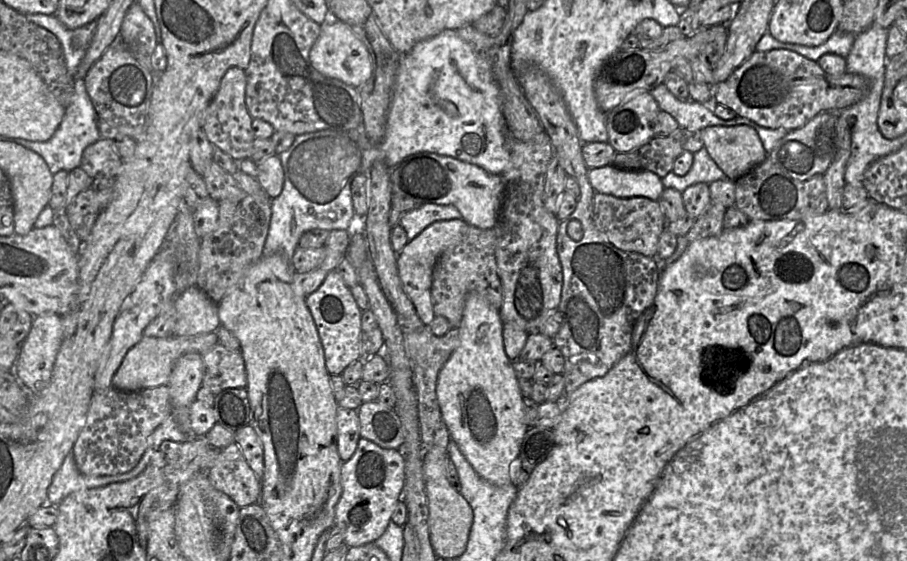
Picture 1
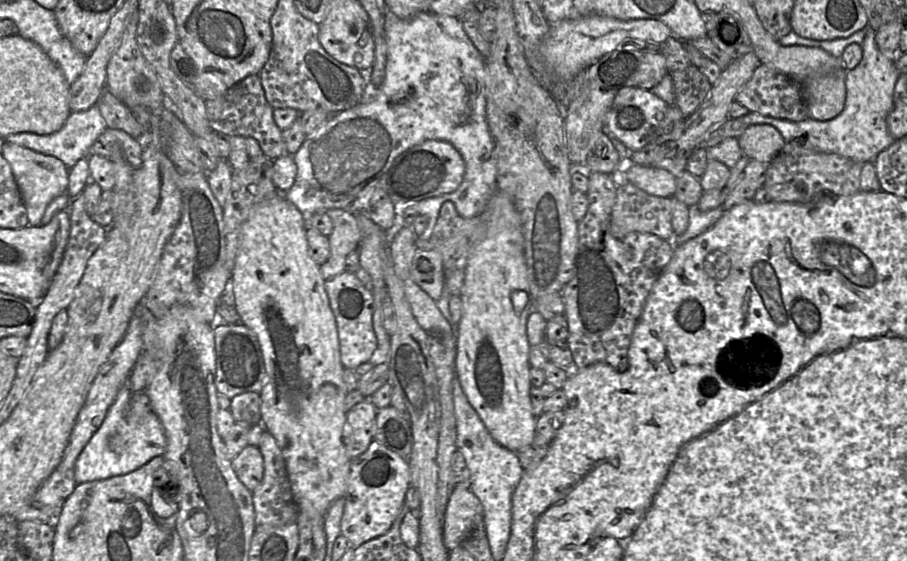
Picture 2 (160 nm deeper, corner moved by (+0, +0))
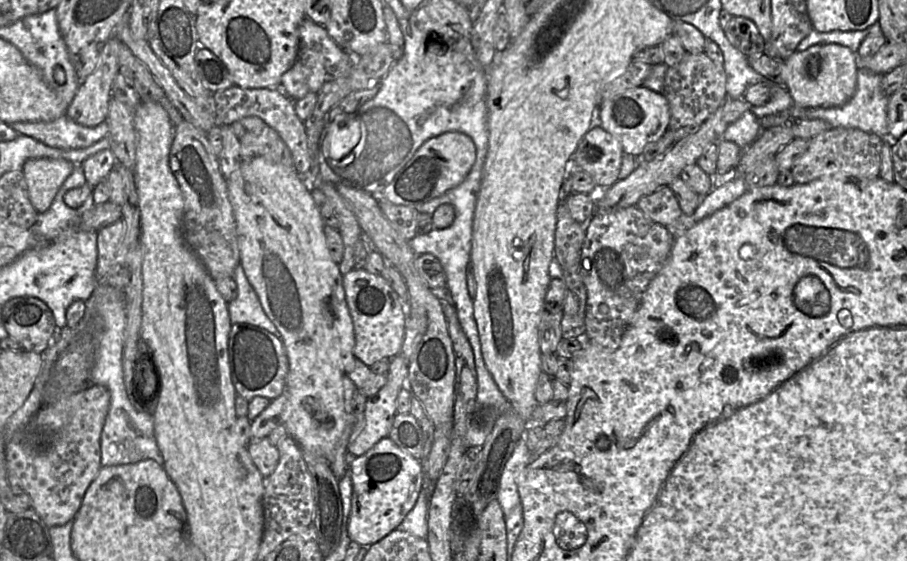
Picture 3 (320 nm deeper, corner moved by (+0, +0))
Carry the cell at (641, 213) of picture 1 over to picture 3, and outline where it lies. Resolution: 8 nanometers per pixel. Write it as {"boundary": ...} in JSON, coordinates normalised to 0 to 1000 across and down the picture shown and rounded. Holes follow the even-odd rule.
{"boundary":[[[738,332],[709,349],[701,367],[719,394],[734,405],[748,396],[752,383],[749,362]]]}

